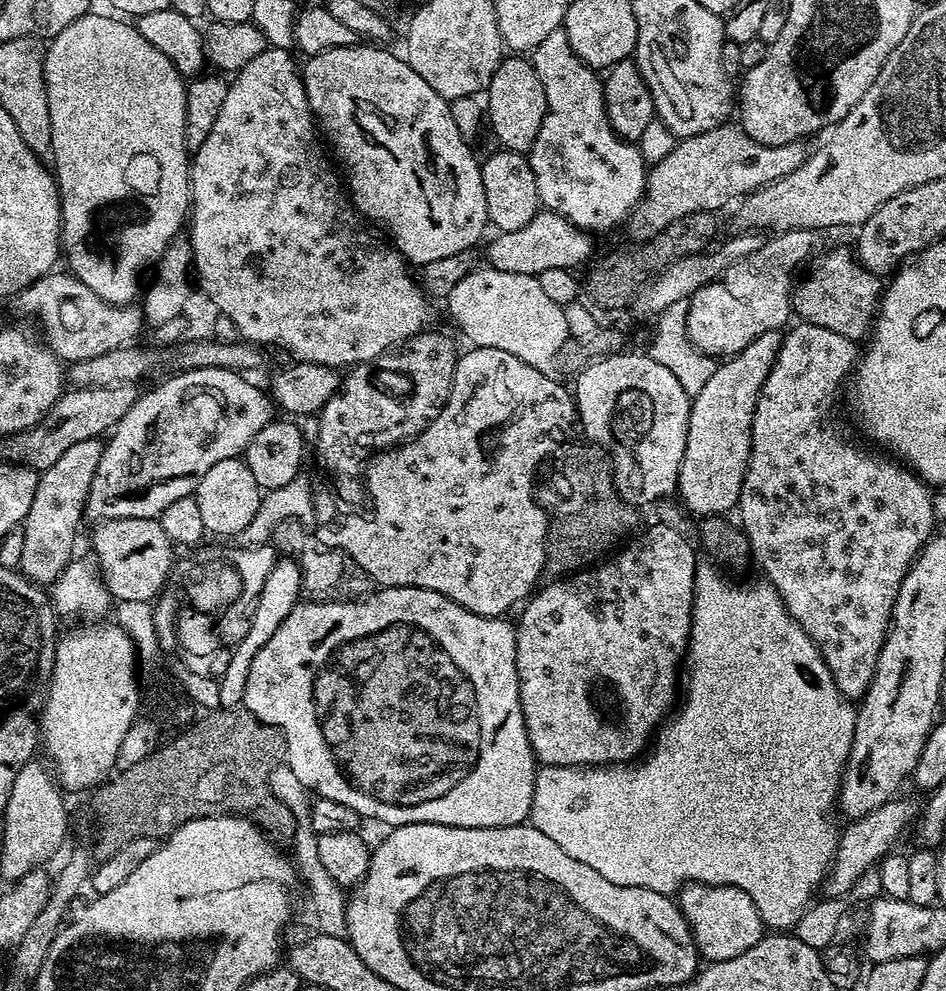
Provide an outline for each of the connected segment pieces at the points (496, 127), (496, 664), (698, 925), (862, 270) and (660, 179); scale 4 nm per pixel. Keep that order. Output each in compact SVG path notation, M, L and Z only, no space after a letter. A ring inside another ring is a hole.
M512 54L501 60L486 91L489 96L486 120L492 123L492 132L500 143L497 145L510 152L527 154L538 138L538 130L542 130L542 118L548 113L546 90L542 90L542 82L538 82L531 59Z
M381 587L381 588L380 588L380 589L379 589L379 590L376 590L376 591L373 591L373 592L372 592L372 593L371 593L371 594L368 594L368 595L365 595L365 596L364 596L364 597L363 597L363 598L359 598L359 599L348 599L348 600L321 600L321 601L319 601L319 600L315 600L315 599L313 599L313 598L312 598L312 599L309 599L309 600L308 600L308 601L307 601L307 602L308 602L308 603L309 603L309 604L305 604L305 602L300 602L300 603L298 603L298 604L297 604L297 605L296 605L296 608L294 608L294 609L293 609L293 610L291 610L291 611L290 611L290 614L289 614L289 616L288 616L288 617L287 617L287 618L286 618L286 620L285 620L285 621L284 621L284 622L282 622L282 624L281 624L281 625L280 625L280 626L278 626L278 630L275 630L275 631L274 631L274 636L273 636L273 637L272 637L272 638L270 638L270 640L269 640L269 641L268 641L268 642L266 642L266 644L265 644L265 645L264 645L264 646L262 646L262 648L261 648L261 649L260 649L260 650L258 650L258 652L257 652L257 653L256 653L256 654L254 654L254 658L253 658L253 662L252 662L252 663L250 663L250 670L249 670L249 678L248 678L248 687L247 687L247 695L246 695L246 707L247 707L247 710L248 710L248 712L249 712L249 713L250 713L250 714L254 714L254 715L255 715L255 716L257 716L257 717L258 717L258 719L259 719L259 720L260 720L260 721L261 721L261 722L262 722L262 723L264 723L264 724L269 724L269 725L270 725L270 726L274 726L274 727L275 727L275 728L277 728L277 730L278 730L278 731L279 731L279 732L280 732L280 733L281 733L281 734L282 734L282 735L284 735L284 737L285 737L285 738L286 738L286 764L287 764L287 767L289 767L289 766L290 766L290 767L292 767L292 772L293 772L293 774L294 774L294 775L296 775L296 776L297 776L297 778L298 778L298 779L300 779L300 780L301 780L301 782L302 782L302 783L304 783L304 784L305 784L305 786L306 786L306 787L308 787L308 788L309 788L309 790L310 790L310 791L312 791L312 792L317 792L317 793L316 793L316 794L315 794L315 795L316 795L316 796L317 796L317 797L320 797L320 798L323 798L323 799L326 799L326 800L333 800L333 801L334 801L334 802L338 802L338 803L339 803L339 804L341 804L341 805L342 805L342 806L346 806L346 807L347 807L347 808L349 808L349 809L350 809L350 810L354 810L354 811L355 811L355 812L357 812L357 814L358 814L358 815L359 815L359 816L360 816L360 817L362 817L362 818L367 818L367 819L368 819L368 816L369 816L369 818L370 818L370 819L372 819L372 820L381 820L381 822L382 822L382 823L384 823L384 824L388 824L388 825L387 825L387 826L395 826L395 825L398 825L398 824L445 824L445 825L446 825L446 826L458 826L458 827L459 827L459 828L501 828L501 827L502 827L502 826L514 826L514 825L515 825L515 824L523 824L523 823L525 823L525 821L527 821L527 820L528 820L528 819L529 819L529 817L531 817L531 815L532 815L532 799L533 799L533 798L534 798L534 782L535 782L535 781L536 781L536 769L537 769L537 767L538 767L538 761L537 761L537 759L536 759L536 756L535 756L535 755L534 755L534 754L533 754L533 753L532 753L532 747L531 747L531 746L530 746L530 738L529 738L529 737L528 737L528 731L527 731L527 730L526 730L526 726L525 726L525 725L524 725L524 715L523 715L523 714L522 714L522 702L521 702L521 701L520 701L520 679L519 679L519 678L518 678L518 670L517 670L517 669L516 669L516 629L515 629L515 627L513 627L513 625L512 625L512 624L511 624L511 623L509 623L509 624L507 624L507 622L506 622L506 621L507 621L507 619L504 619L504 618L501 618L501 617L499 617L499 616L479 616L479 615L478 615L478 614L474 614L474 613L473 613L473 612L471 612L471 611L470 611L470 610L466 610L466 609L465 609L465 608L463 608L463 607L462 607L462 606L458 606L458 602L454 602L454 601L453 601L453 600L451 600L451 599L450 599L450 598L446 598L446 597L445 597L445 596L443 596L443 595L442 595L442 594L438 594L438 593L437 593L437 592L435 592L435 591L434 591L434 590L422 590L422 589L421 589L421 588L385 588L385 587Z
M690 883L678 893L678 903L683 916L691 927L697 952L707 963L726 961L756 945L766 934L761 915L750 894L734 886L725 884Z
M851 247L832 248L814 264L807 269L808 277L801 284L799 281L792 293L795 315L800 315L799 319L803 323L834 330L834 334L842 334L842 338L850 338L854 342L863 341L869 335L880 306L881 277L869 272Z
M725 122L700 136L685 136L672 147L666 158L648 168L644 196L632 209L626 229L636 242L643 242L666 230L670 222L686 218L686 214L719 213L719 208L732 199L743 198L763 184L778 182L778 178L794 174L794 170L798 170L810 155L804 146L798 140L786 146L754 142L754 138L750 138L750 134L746 134L746 130L736 122Z

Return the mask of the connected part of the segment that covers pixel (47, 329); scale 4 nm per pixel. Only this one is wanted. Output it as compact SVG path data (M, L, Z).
M67 270L47 272L42 278L35 280L29 288L19 293L19 300L22 311L29 312L30 315L40 319L41 329L39 328L39 331L49 350L64 362L98 358L98 354L106 354L115 348L131 345L135 341L132 339L135 338L140 328L145 327L144 313L139 307L132 304L111 304L98 298L98 294L94 294L94 290L90 290L90 286L83 284L80 279Z

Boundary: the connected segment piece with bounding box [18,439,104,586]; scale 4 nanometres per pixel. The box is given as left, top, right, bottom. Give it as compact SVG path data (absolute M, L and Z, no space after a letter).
M99 439L78 442L70 446L54 466L39 473L38 490L34 490L34 502L22 525L24 537L20 540L19 571L33 584L50 586L60 577L60 572L73 560L76 548L76 531L85 517L84 507L90 494L90 482L98 470L98 462L104 453L104 444Z

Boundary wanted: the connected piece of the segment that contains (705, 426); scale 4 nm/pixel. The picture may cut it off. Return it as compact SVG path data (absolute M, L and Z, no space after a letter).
M779 331L767 332L734 357L717 363L706 386L691 397L692 409L686 430L686 454L680 467L678 496L696 518L716 518L737 507L742 482L748 473L752 445L754 406L762 386L776 362L782 336Z

